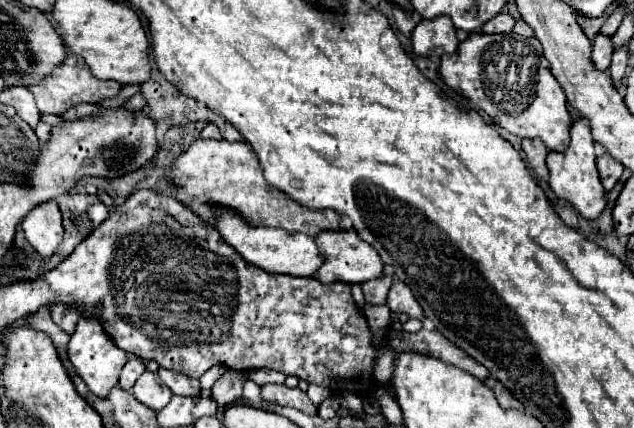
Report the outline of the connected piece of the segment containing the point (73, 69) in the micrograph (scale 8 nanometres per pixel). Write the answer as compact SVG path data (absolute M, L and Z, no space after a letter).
M67 54L65 62L53 70L51 76L47 76L41 84L33 84L29 86L29 90L33 92L35 96L35 102L37 102L37 108L43 112L43 114L55 114L55 116L61 116L65 110L81 104L81 102L93 102L97 104L99 100L105 100L105 98L115 98L119 96L121 92L121 84L119 82L105 82L105 80L97 80L89 66L83 62L83 58L79 58L77 54Z

